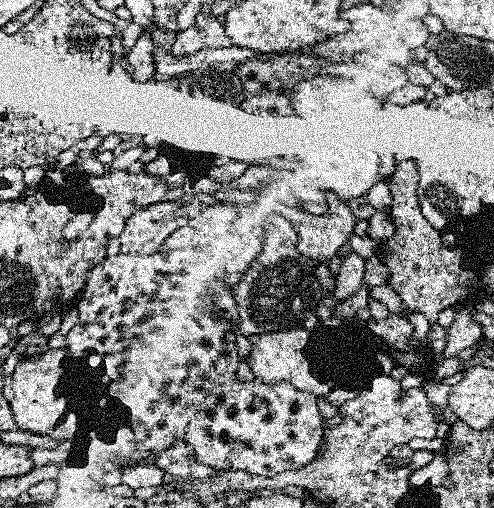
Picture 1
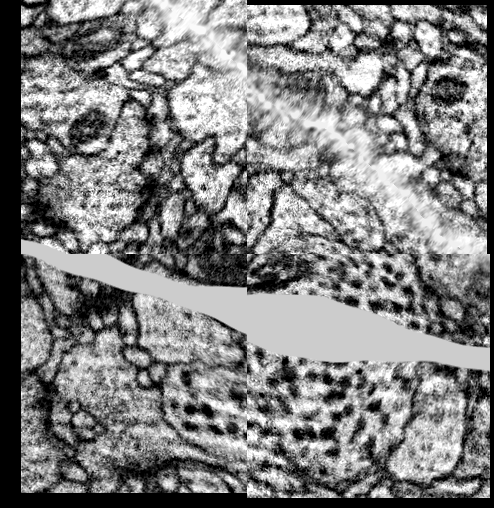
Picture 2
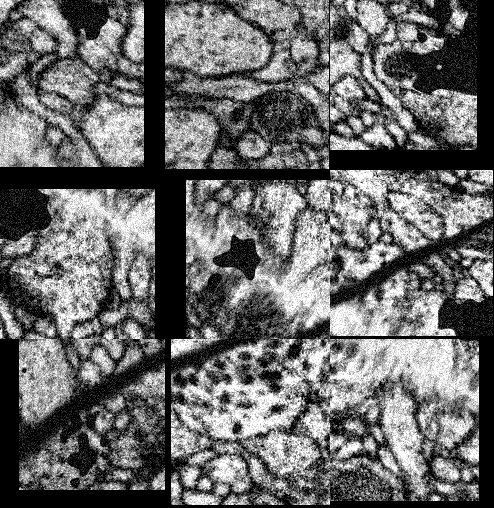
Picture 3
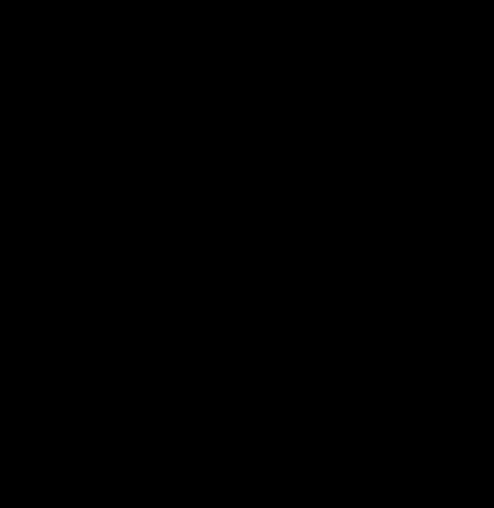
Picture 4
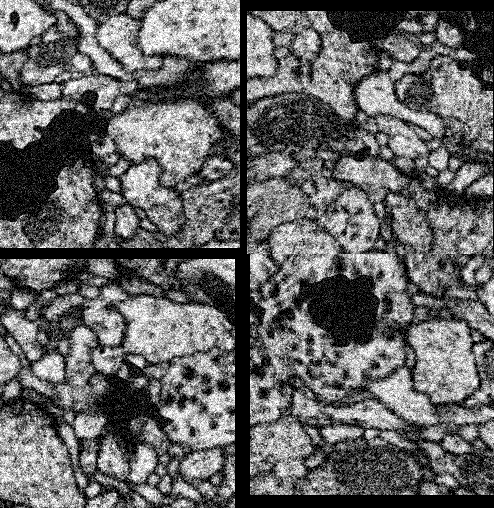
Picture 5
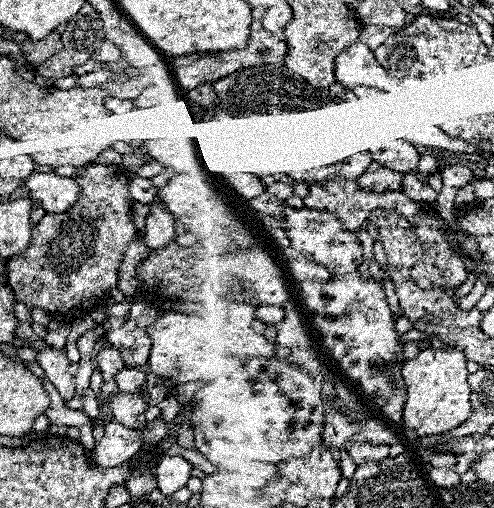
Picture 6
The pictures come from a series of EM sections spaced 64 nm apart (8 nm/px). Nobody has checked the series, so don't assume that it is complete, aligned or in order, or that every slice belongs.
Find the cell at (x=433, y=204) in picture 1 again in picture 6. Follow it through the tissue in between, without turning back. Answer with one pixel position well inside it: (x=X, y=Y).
(x=53, y=123)

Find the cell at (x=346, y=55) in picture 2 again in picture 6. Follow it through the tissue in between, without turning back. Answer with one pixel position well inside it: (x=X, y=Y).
(x=276, y=18)

